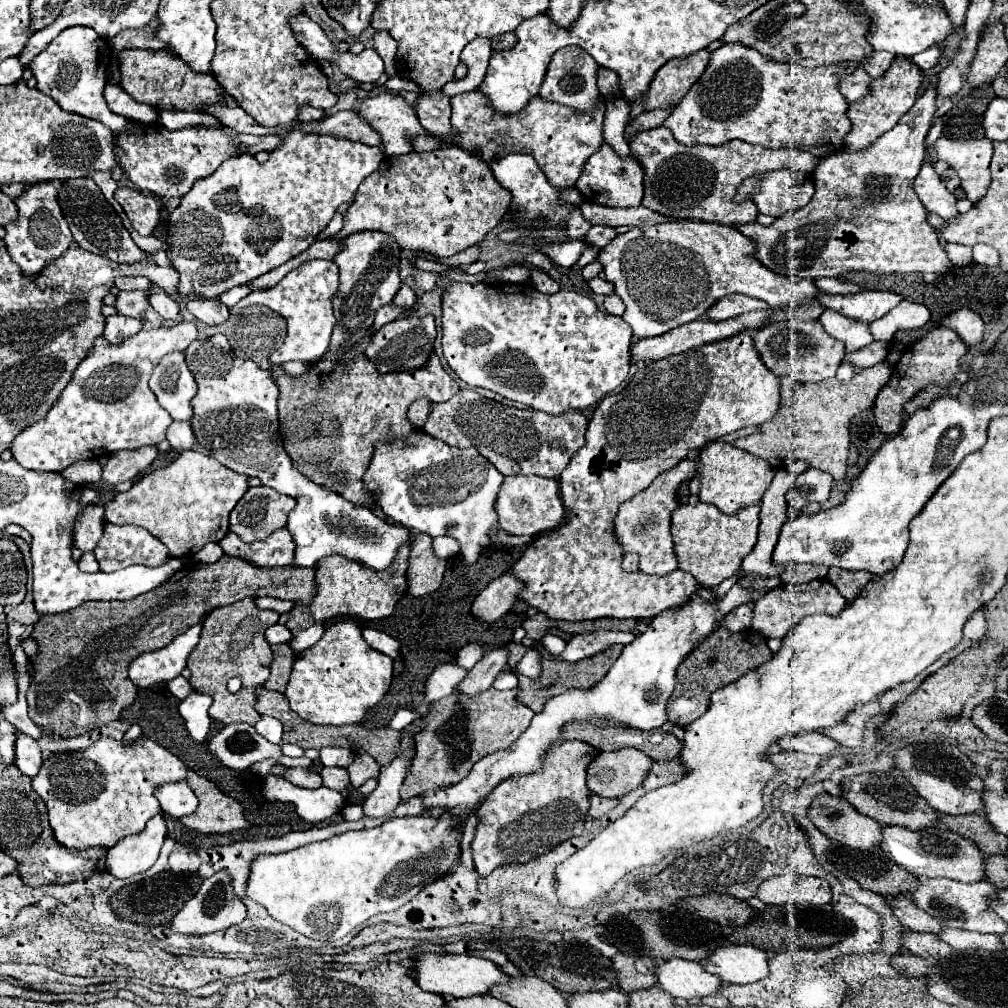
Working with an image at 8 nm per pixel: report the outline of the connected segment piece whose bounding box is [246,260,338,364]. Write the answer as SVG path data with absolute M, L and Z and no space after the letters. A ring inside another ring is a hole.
M310 260L304 262L300 268L292 270L290 274L286 274L284 280L274 288L258 290L246 296L246 307L260 304L268 306L278 314L282 314L288 322L288 336L284 344L270 354L271 363L282 364L290 360L316 362L328 350L334 326L330 298L336 292L336 286L338 286L338 270L332 260Z

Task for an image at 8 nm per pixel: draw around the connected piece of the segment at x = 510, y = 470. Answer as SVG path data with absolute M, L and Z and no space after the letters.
M460 390L448 402L436 404L424 432L456 448L474 446L504 476L536 474L558 478L568 466L570 458L584 446L586 426L588 420L580 410L568 410L552 416L536 410L510 408L484 398L474 390Z

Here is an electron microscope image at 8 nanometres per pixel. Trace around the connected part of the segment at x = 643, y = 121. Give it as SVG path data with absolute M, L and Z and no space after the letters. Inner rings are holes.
M664 108L664 110L650 110L650 112L642 112L638 118L634 118L630 122L630 130L626 130L626 138L634 132L640 132L640 130L648 130L648 128L656 128L660 126L668 116L670 116L672 110Z

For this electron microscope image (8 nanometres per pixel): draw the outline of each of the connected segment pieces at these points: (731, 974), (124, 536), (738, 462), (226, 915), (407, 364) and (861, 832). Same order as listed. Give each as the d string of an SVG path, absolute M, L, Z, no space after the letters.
M718 946L700 964L728 984L750 984L768 974L766 952L754 946Z
M106 524L104 534L94 548L102 572L116 572L132 564L162 566L170 560L168 550L148 530L132 524Z
M726 442L708 444L698 456L696 470L700 472L698 474L700 476L698 500L714 504L724 514L736 514L738 508L758 504L776 474L776 470L768 462L764 462L732 444L726 444Z
M226 870L216 872L214 876L206 878L194 898L190 898L184 908L176 914L172 920L172 930L180 934L210 934L216 930L230 928L234 924L240 924L246 918L246 906L244 902L234 894L230 884L230 874Z
M412 316L412 318L400 318L396 322L390 322L386 326L382 326L370 340L368 348L366 348L366 356L368 360L380 370L380 372L404 372L404 370L416 370L420 366L424 366L424 362L428 360L428 354L432 352L434 346L434 338L436 334L436 326L434 326L434 316Z
M820 794L812 800L808 818L826 838L860 850L876 846L876 838L880 838L882 830L876 820L856 812L844 798L830 794Z

